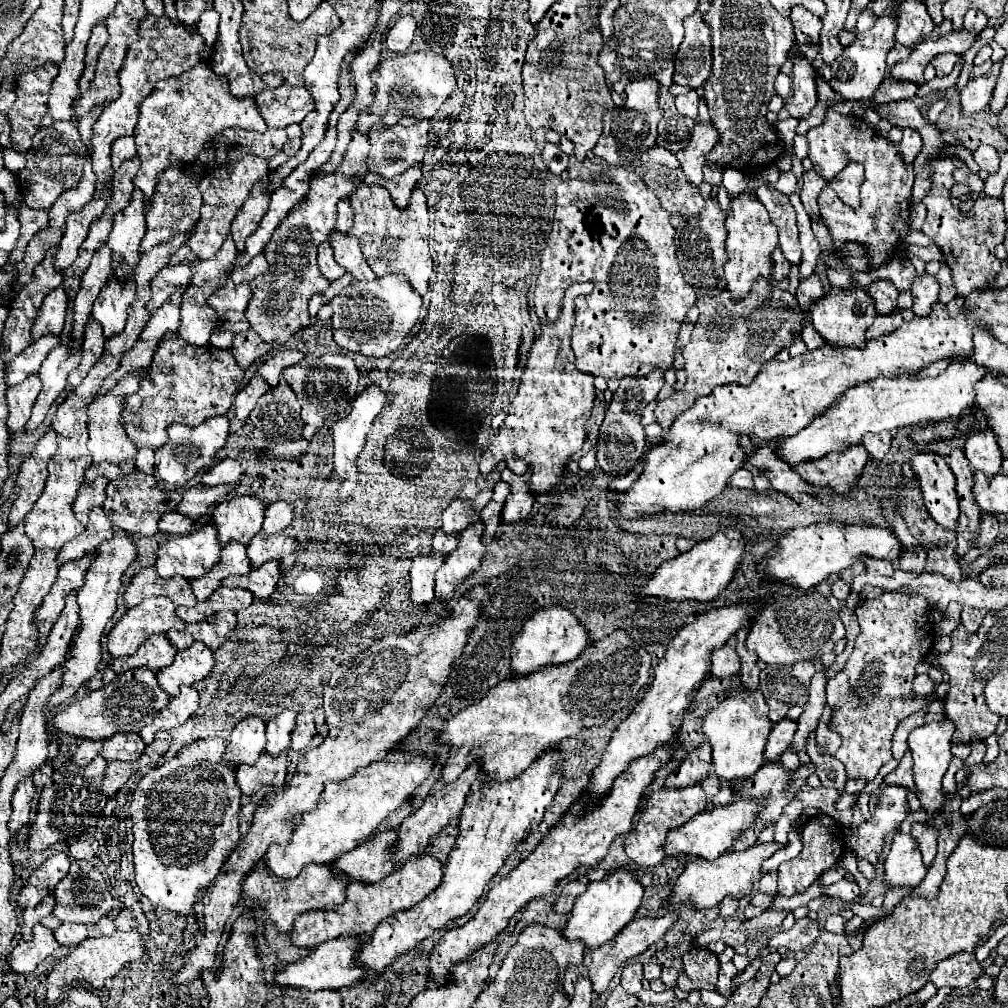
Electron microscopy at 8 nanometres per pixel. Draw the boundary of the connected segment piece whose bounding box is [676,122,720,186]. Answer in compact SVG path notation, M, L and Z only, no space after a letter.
M698 122L694 126L692 138L688 142L686 148L676 152L676 158L682 164L682 170L686 172L686 178L690 184L700 186L702 182L702 164L706 162L706 156L710 154L710 150L718 144L718 134L716 128L712 126L712 122Z

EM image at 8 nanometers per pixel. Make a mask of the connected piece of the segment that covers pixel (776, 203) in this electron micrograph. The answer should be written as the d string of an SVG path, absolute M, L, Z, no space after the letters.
M760 184L760 188L756 190L756 196L766 206L771 222L778 228L780 248L782 248L786 260L790 264L800 264L802 252L800 252L800 244L798 244L796 212L790 204L788 196L770 188L768 184Z

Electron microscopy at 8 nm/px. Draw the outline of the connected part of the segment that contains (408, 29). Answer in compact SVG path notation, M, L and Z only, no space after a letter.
M402 16L386 34L386 46L390 52L394 54L402 54L410 48L412 38L414 38L414 30L416 30L416 22L412 16Z

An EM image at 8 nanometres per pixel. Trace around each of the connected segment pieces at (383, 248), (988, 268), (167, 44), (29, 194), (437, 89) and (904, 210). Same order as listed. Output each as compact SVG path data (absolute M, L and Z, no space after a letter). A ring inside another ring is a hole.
M361 182L349 197L354 212L354 224L348 234L342 236L358 238L362 246L362 254L376 276L386 276L392 272L404 274L412 284L412 288L416 288L420 294L422 292L420 282L424 282L424 274L420 274L420 270L416 268L432 266L432 256L428 246L428 228L432 226L432 218L424 214L424 194L420 194L420 190L414 190L412 198L418 198L416 200L418 210L414 210L410 204L404 210L400 210L392 204L392 198L384 186Z
M932 160L930 170L932 188L922 200L928 212L922 232L940 246L944 260L952 270L952 282L958 296L968 296L976 288L988 288L1000 274L1000 260L994 256L994 248L1004 240L1006 234L1002 200L986 196L984 202L974 202L974 208L966 214L950 202L950 190L954 186L952 160Z
M148 14L144 22L140 22L140 38L128 46L128 54L124 58L124 70L120 70L120 94L116 102L108 102L104 112L100 114L98 122L94 124L92 136L92 164L98 176L96 180L96 194L102 192L102 184L110 180L110 148L112 142L120 136L132 136L136 120L138 120L138 104L154 90L156 80L178 76L186 70L192 70L200 64L200 52L204 50L204 40L198 32L190 32L184 22L174 24L166 14L152 16Z
M54 122L48 128L40 128L32 138L32 150L26 154L26 168L20 172L20 190L24 196L24 204L30 208L50 208L56 198L78 184L82 176L86 146L80 140L76 124L68 122Z
M420 50L412 56L388 58L378 64L376 72L372 72L372 80L376 84L374 102L358 118L356 130L360 130L360 134L368 134L376 124L412 126L422 118L434 118L434 114L456 88L456 74L452 64L432 50Z
M834 110L826 112L826 118L820 126L814 126L806 134L808 140L808 158L812 160L814 170L828 182L818 196L820 218L828 226L834 244L840 248L844 242L858 242L868 248L868 258L872 268L886 264L892 248L908 232L908 218L912 206L912 182L914 170L906 166L900 158L898 148L884 138L876 128L868 126L862 118L844 116ZM850 162L858 162L866 170L866 178L860 186L860 206L846 206L838 194L830 188L832 178Z

